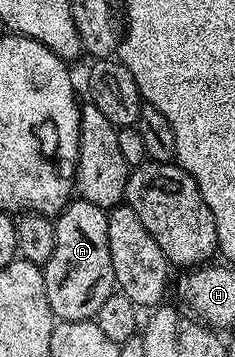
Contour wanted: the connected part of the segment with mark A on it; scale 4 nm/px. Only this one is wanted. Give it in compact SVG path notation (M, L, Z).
M74 197L58 212L54 228L56 249L52 249L52 257L44 264L42 273L48 293L48 305L55 320L93 320L100 305L104 305L104 301L108 301L108 297L116 291L112 253L108 243L107 212L81 197Z

